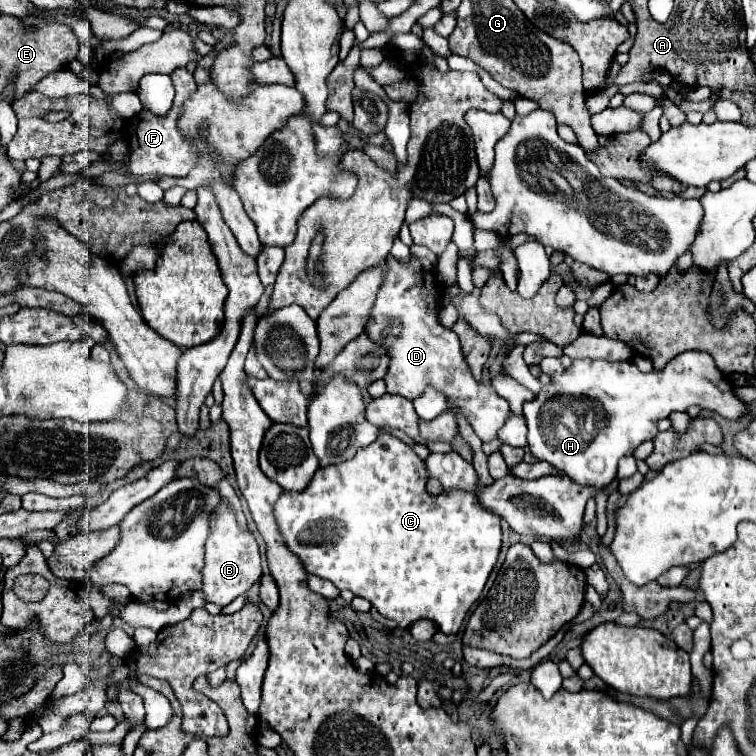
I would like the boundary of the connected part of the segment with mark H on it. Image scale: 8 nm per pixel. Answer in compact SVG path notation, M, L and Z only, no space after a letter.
M690 350L678 354L666 364L662 372L640 372L630 362L606 362L606 360L574 360L564 372L552 376L552 382L540 390L540 394L524 404L524 416L528 424L528 448L538 462L548 462L556 470L562 470L574 482L582 486L608 486L616 478L616 466L622 456L630 456L644 440L652 440L658 434L658 420L670 416L674 410L686 410L688 406L700 406L708 412L716 412L730 422L750 414L750 408L734 394L732 382L714 366L710 354Z

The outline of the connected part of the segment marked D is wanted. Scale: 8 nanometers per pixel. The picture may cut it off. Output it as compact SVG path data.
M388 256L384 272L384 284L390 284L392 292L376 294L376 302L370 310L370 322L364 326L364 334L372 342L378 342L390 350L390 366L384 376L386 392L414 400L426 386L434 386L436 390L442 390L446 398L450 398L448 412L464 414L482 442L494 440L510 416L508 402L498 396L492 386L472 378L458 336L454 330L440 324L438 310L444 298L444 286L438 284L434 270L424 268L416 256L410 256L406 262Z

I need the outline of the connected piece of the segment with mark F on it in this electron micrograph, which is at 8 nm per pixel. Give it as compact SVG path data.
M178 68L174 70L174 74L170 76L176 96L174 96L174 104L170 108L170 112L166 116L156 116L150 110L142 110L138 116L134 116L128 122L128 146L130 146L130 164L128 170L136 176L146 176L146 174L158 174L158 176L174 176L174 178L182 178L190 172L190 168L196 164L194 154L190 152L190 146L186 140L182 140L182 134L176 128L176 120L182 112L182 104L184 100L196 90L196 82L192 72L188 72L186 68Z

